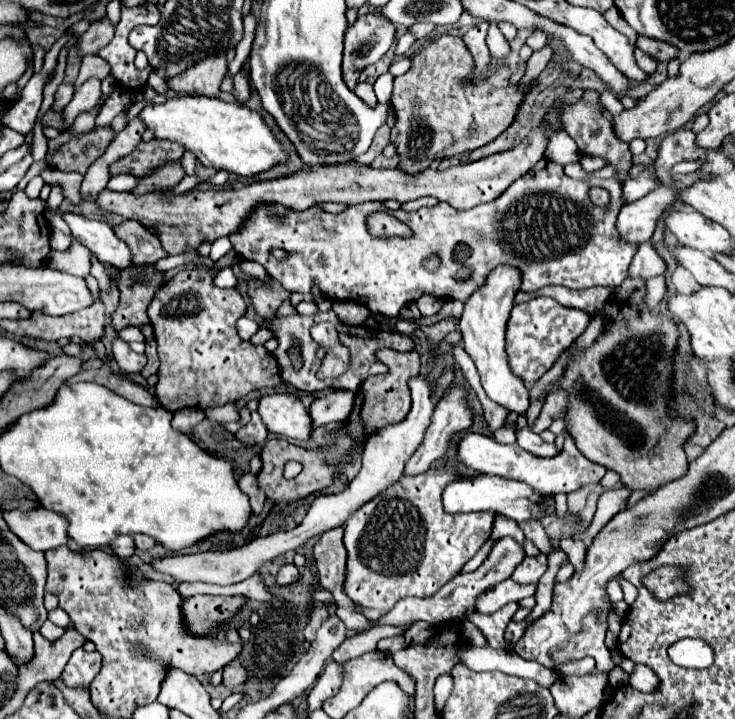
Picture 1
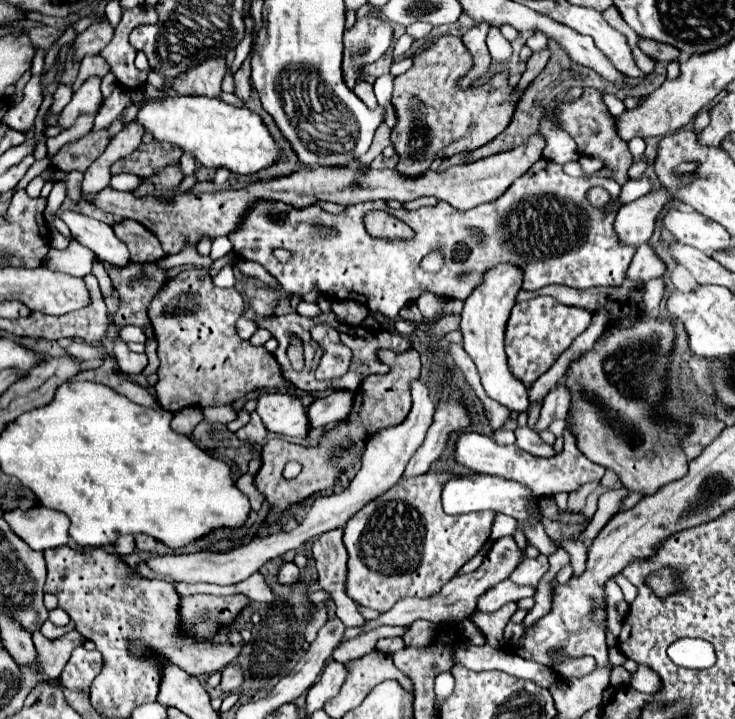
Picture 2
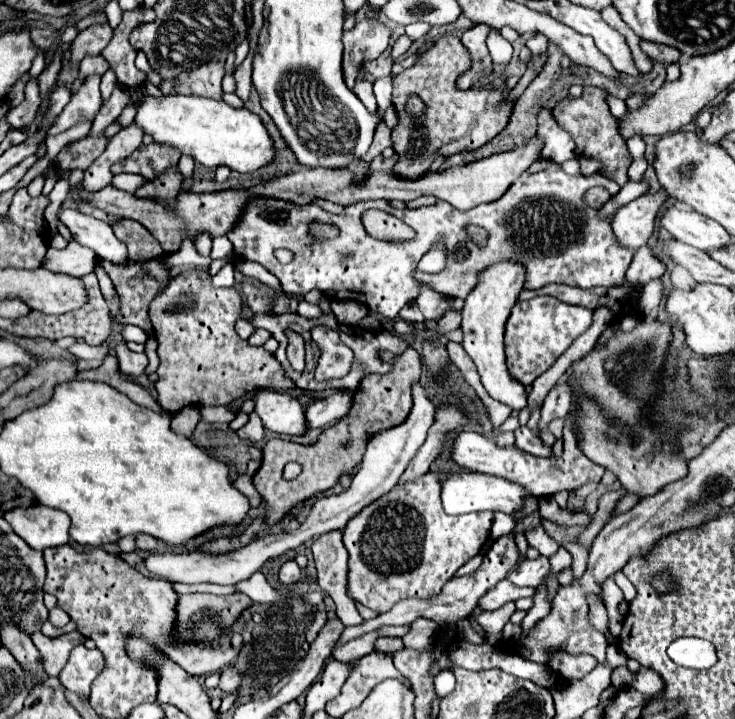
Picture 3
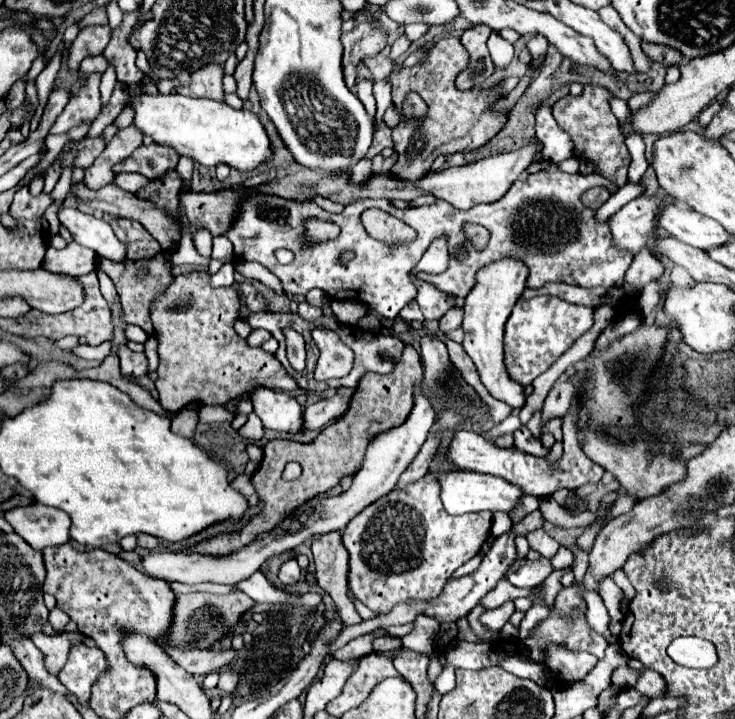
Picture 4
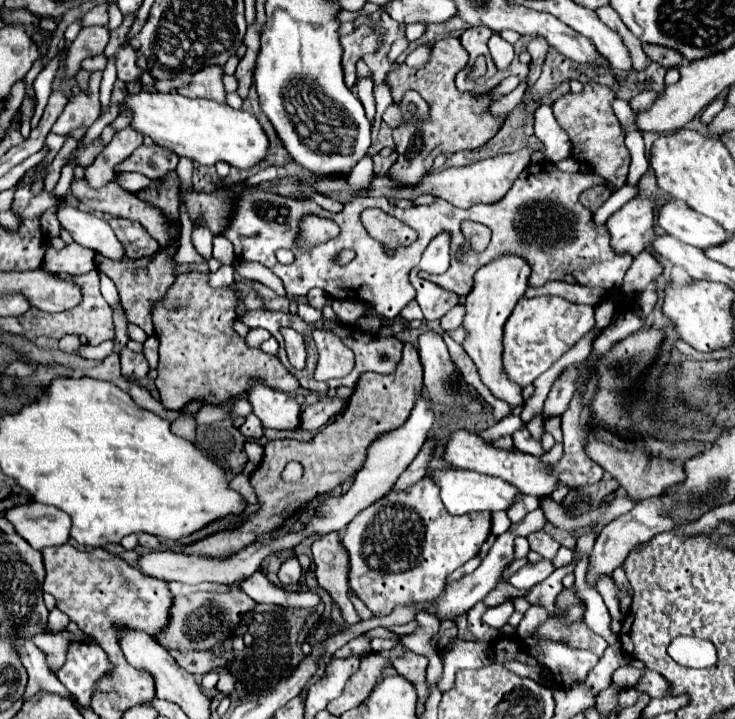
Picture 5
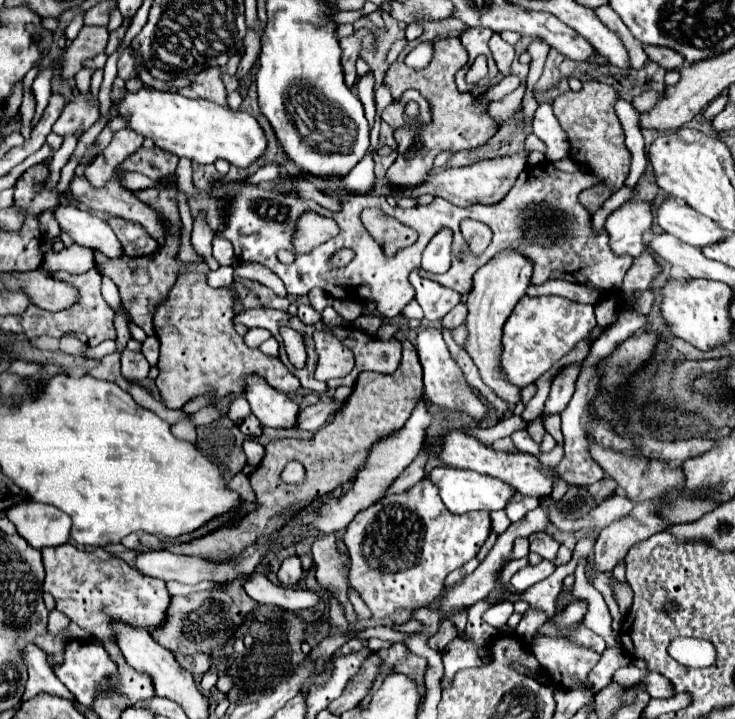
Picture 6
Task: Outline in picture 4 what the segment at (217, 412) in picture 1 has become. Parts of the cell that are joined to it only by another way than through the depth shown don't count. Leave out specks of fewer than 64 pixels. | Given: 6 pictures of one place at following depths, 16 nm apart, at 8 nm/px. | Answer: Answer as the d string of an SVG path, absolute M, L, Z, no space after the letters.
M202 406L200 408L200 422L212 424L212 422L226 422L234 420L234 414L226 410L224 406Z

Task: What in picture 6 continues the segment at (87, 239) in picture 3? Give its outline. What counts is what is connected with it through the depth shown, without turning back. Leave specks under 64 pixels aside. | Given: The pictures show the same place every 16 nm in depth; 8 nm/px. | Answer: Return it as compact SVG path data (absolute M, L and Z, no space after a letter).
M58 206L54 210L54 216L60 228L66 230L76 244L98 250L104 256L112 258L120 258L124 254L122 244L106 220L100 220L90 212L82 212L74 206Z

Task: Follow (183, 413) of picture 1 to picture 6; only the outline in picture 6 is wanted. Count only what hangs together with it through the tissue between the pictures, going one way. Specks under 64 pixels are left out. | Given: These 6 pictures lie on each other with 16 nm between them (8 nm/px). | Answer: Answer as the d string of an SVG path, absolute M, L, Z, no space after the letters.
M178 420L176 424L172 424L172 434L196 444L196 426L192 420Z

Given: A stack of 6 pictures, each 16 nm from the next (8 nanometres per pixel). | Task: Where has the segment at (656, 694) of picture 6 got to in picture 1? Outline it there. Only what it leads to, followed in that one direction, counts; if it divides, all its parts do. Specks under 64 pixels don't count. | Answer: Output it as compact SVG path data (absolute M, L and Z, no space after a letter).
M636 664L634 672L630 674L630 684L640 690L654 690L658 686L658 678L654 676L654 672L648 666Z

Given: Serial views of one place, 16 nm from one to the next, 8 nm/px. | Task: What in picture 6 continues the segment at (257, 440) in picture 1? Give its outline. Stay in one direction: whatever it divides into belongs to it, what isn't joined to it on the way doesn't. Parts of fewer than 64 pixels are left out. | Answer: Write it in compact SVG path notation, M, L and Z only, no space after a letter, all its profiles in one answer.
M250 414L250 416L244 420L244 424L240 426L240 432L246 434L248 438L258 438L258 436L262 434L262 424L260 424L260 420L258 420L254 414Z

